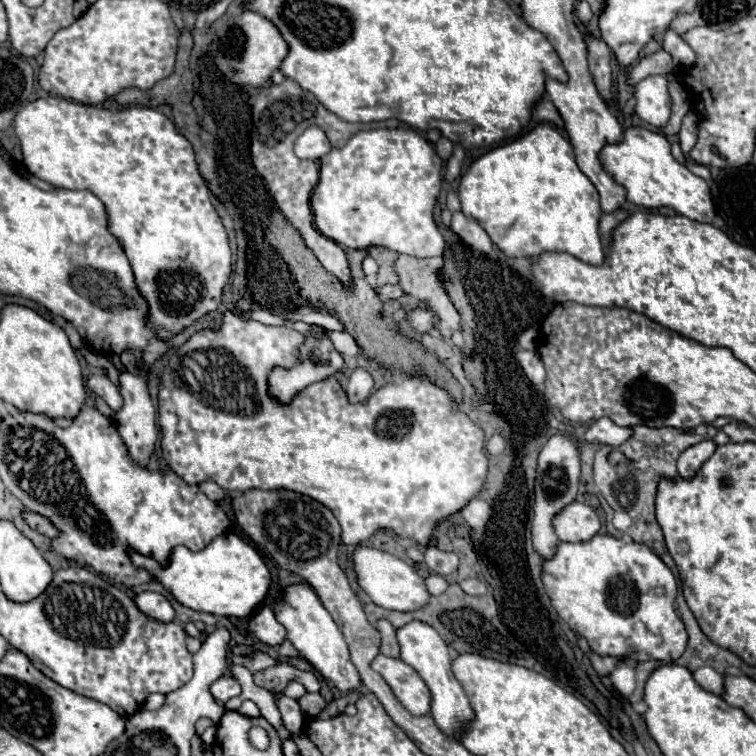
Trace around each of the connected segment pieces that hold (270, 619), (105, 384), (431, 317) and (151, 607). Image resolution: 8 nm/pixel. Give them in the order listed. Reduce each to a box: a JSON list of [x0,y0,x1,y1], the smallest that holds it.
[[250,607,286,647],[88,373,122,411],[408,309,438,333],[134,591,176,623]]

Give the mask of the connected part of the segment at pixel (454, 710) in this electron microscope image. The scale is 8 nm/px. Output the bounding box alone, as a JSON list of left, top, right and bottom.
[398,621,474,739]

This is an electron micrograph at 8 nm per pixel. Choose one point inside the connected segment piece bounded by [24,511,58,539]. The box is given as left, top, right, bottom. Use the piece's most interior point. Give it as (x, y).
(38, 523)

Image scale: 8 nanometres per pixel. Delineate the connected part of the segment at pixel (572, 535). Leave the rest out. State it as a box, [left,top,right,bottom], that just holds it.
[554,501,602,543]

